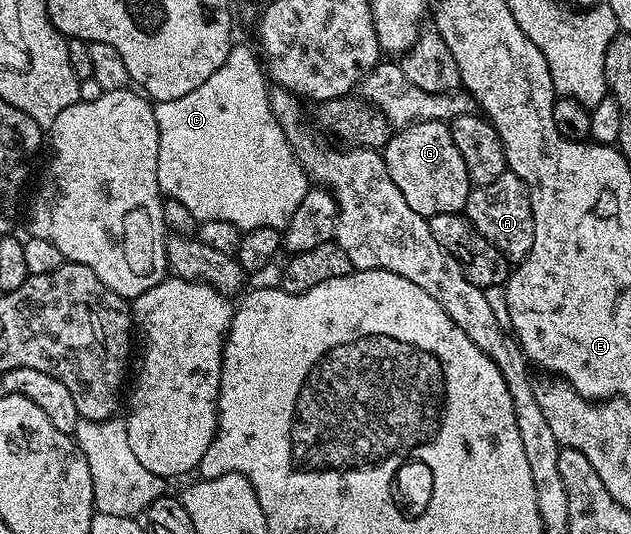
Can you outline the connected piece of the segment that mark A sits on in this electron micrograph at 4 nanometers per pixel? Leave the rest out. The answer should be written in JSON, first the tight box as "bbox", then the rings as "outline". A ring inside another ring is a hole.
{"bbox":[463,169,535,265],"outline":[[[506,169],[496,181],[491,181],[491,185],[473,187],[463,213],[471,221],[471,225],[475,225],[478,233],[491,241],[491,245],[495,245],[495,249],[499,249],[499,253],[503,253],[510,264],[516,265],[527,257],[535,225],[531,217],[529,190],[516,173]]]}

